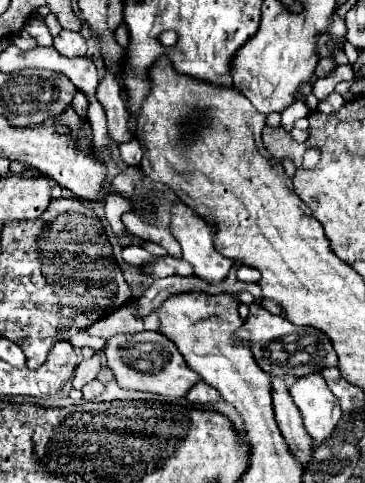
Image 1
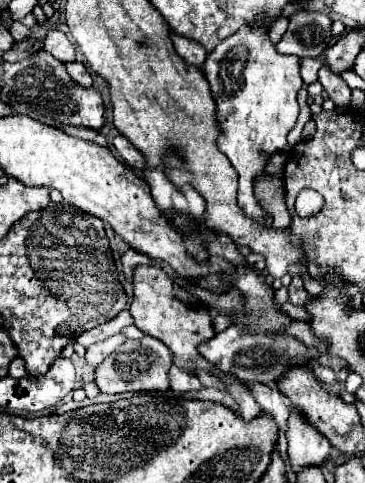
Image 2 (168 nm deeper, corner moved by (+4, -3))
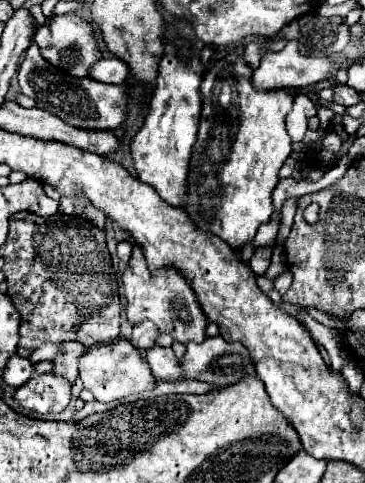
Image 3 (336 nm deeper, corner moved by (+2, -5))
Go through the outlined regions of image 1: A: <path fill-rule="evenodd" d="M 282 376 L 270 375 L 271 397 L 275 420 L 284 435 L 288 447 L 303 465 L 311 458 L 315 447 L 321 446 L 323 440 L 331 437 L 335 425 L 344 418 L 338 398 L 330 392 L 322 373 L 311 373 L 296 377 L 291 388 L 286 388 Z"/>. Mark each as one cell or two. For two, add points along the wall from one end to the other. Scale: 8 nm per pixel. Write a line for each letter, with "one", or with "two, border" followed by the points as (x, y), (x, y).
A: two, border (289, 390), (288, 393), (292, 403), (301, 415), (303, 428), (315, 446)

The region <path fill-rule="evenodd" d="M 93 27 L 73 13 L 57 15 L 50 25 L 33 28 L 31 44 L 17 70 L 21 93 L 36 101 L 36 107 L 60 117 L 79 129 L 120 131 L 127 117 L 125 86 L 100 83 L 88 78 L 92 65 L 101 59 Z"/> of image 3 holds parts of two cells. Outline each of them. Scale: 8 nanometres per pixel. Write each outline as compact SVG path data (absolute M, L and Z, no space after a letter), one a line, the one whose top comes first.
M73 13L61 14L54 16L50 25L39 25L36 28L33 40L40 49L41 57L72 77L87 77L92 65L101 59L101 52L93 36L93 27L83 17Z
M33 28L31 44L26 50L24 61L17 70L21 93L34 99L37 108L60 117L67 125L87 130L120 131L127 117L125 86L100 83L95 79L89 79L88 76L72 77L54 65L48 64L48 61L41 57L40 49L33 40L36 31L37 28Z

